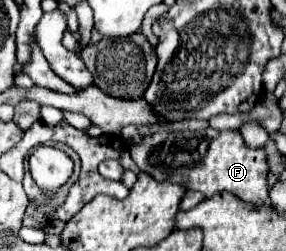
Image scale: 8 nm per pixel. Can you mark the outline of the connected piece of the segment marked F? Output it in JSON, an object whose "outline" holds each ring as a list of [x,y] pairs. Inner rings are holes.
{"outline":[[[212,127],[204,131],[158,131],[150,137],[144,137],[140,143],[130,145],[130,155],[142,173],[148,173],[156,181],[172,181],[182,183],[190,191],[200,191],[204,197],[212,197],[216,193],[232,193],[244,203],[264,205],[268,201],[268,163],[264,149],[246,147],[242,135],[238,131],[216,131]]]}

